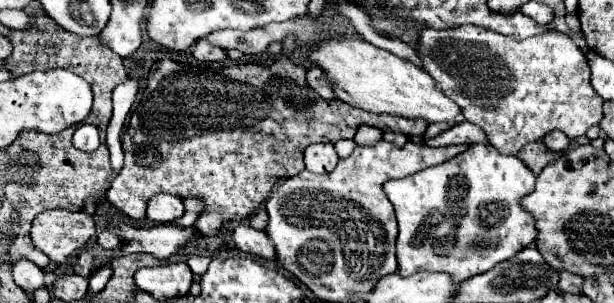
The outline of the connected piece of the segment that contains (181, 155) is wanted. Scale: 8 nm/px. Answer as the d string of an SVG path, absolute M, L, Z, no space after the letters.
M288 37L288 41L284 41L284 47L282 47L282 53L278 59L264 59L260 63L246 63L246 65L224 65L220 69L210 69L206 65L192 65L192 63L178 63L178 61L172 61L172 59L162 59L162 61L156 61L150 69L150 77L148 77L148 85L142 93L142 99L138 103L138 107L134 109L130 121L128 121L128 127L124 131L124 137L122 137L122 149L124 149L124 167L122 171L114 177L114 187L108 189L106 193L106 199L118 209L122 211L126 217L130 219L146 219L146 203L152 195L156 193L170 193L170 195L178 195L178 197L200 197L204 199L206 203L206 211L200 215L200 219L196 221L196 227L202 235L214 235L224 221L244 221L246 217L252 215L254 209L260 207L262 201L268 199L270 195L270 189L274 187L274 183L278 179L284 179L284 177L290 177L290 175L296 175L300 171L304 171L304 161L302 161L302 151L304 147L312 145L312 143L336 143L338 139L354 139L356 131L360 125L372 125L372 127L378 127L378 129L392 129L392 131L400 131L404 135L424 135L426 127L422 121L408 121L404 117L388 117L388 115L374 115L374 113L364 113L362 109L356 109L356 107L350 107L346 105L344 101L340 99L332 99L332 101L326 101L322 97L318 97L314 93L314 89L306 83L306 69L302 65L296 65L288 55L296 51L296 43Z

